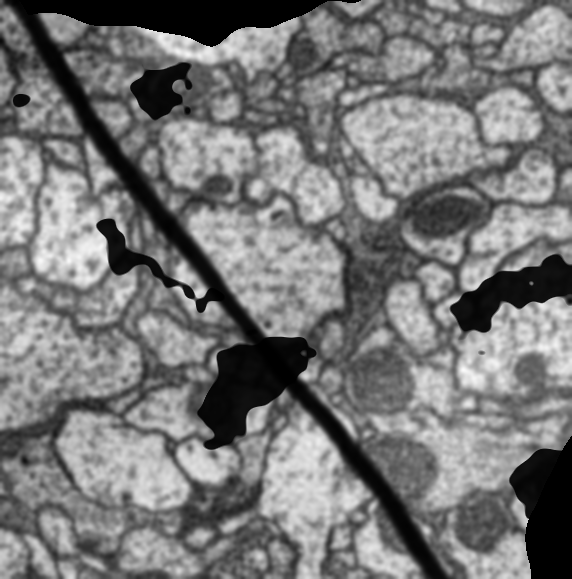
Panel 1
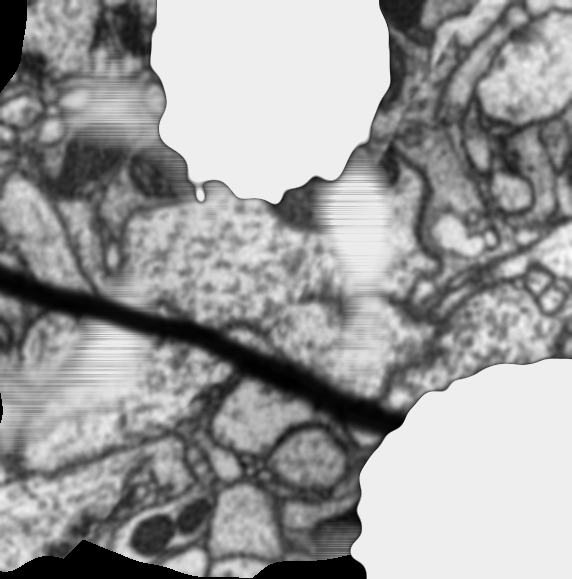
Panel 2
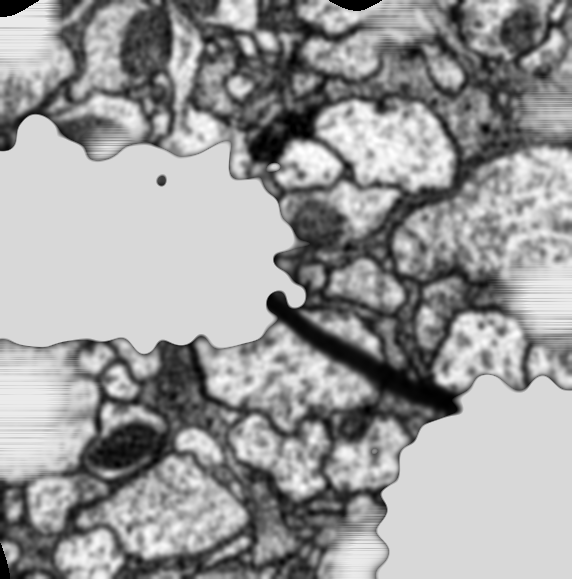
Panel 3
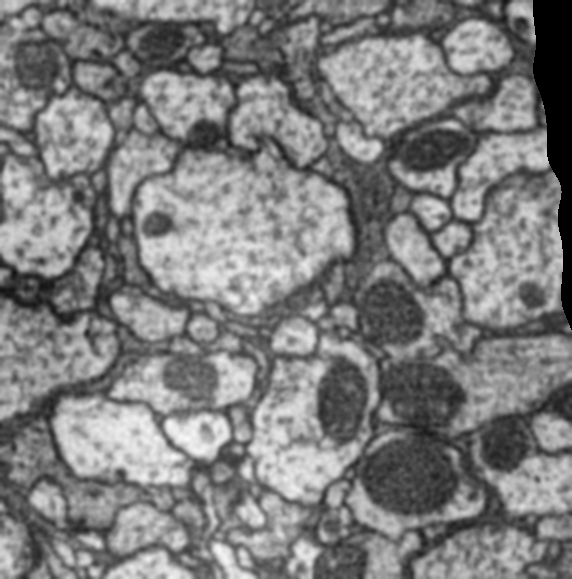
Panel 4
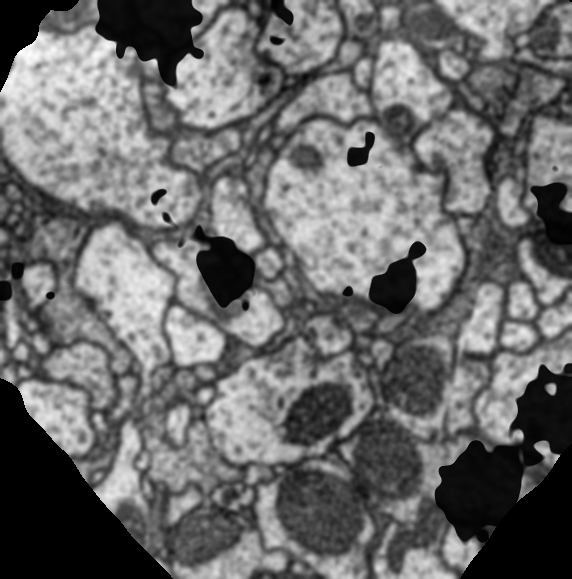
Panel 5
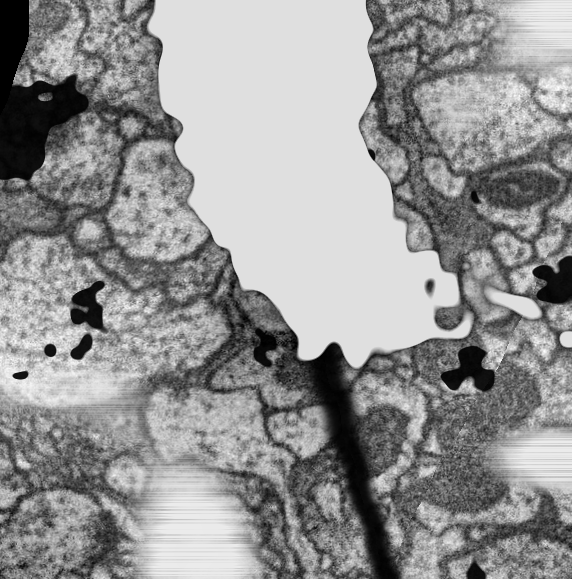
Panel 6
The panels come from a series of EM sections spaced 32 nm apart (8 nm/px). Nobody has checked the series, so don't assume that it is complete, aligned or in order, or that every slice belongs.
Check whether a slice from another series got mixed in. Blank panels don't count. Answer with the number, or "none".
2

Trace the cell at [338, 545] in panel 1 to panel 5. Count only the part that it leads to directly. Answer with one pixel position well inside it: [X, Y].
[254, 474]

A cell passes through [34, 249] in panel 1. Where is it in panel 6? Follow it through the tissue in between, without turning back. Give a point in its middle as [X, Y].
[168, 208]

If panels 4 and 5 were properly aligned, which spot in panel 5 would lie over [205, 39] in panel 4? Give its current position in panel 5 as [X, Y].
[463, 51]

